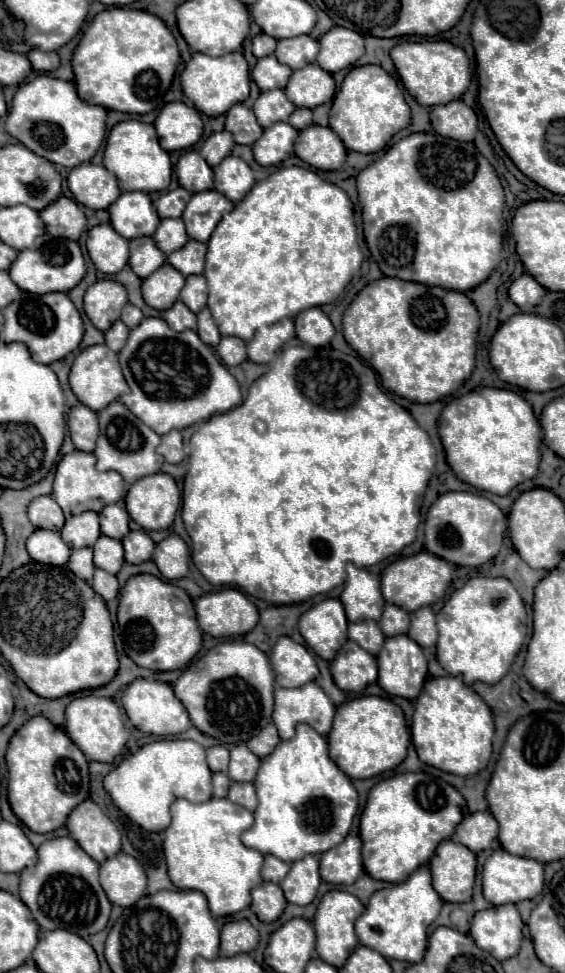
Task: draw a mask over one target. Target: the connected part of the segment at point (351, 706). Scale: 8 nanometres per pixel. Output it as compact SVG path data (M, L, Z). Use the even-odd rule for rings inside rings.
M360 696L338 706L334 726L328 734L330 758L352 780L372 778L394 770L404 758L410 744L410 732L400 706L380 696Z

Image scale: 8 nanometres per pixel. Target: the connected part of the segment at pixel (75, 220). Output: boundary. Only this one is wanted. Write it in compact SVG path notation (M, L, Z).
M60 196L50 208L44 208L40 212L46 232L54 238L68 238L68 240L78 240L82 230L86 228L86 216L78 208L78 204L70 198Z

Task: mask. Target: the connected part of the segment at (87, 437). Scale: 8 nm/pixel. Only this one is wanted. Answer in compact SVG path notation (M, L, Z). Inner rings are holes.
M84 404L74 406L68 414L68 428L76 450L94 452L98 438L98 418L94 410L90 410Z

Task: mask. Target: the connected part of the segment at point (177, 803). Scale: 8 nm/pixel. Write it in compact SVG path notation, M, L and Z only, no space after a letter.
M178 798L170 806L172 824L164 830L164 858L172 884L180 890L200 890L214 916L230 916L250 906L250 892L256 888L264 856L246 848L240 840L242 832L254 824L254 816L230 802L228 798L212 798L196 804Z

